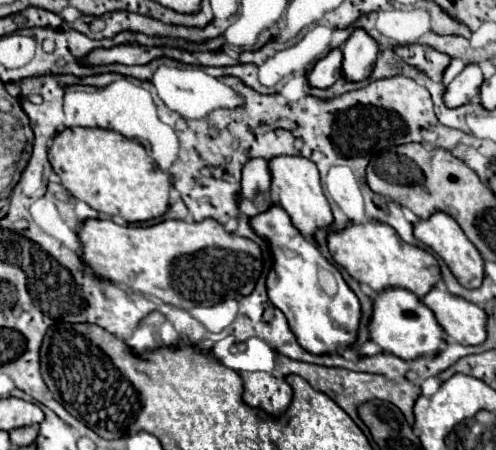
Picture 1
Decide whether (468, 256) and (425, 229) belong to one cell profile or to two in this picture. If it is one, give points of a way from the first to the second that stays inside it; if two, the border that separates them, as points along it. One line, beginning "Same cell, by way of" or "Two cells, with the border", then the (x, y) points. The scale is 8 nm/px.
Same cell, by way of (462, 247), (436, 237)

